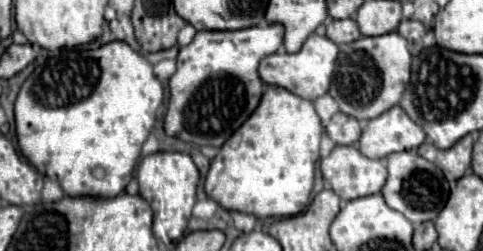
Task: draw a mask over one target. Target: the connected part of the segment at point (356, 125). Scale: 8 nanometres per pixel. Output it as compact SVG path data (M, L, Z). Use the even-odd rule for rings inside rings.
M338 112L326 124L326 134L336 144L354 144L360 138L360 122L356 118L350 118L350 116Z

